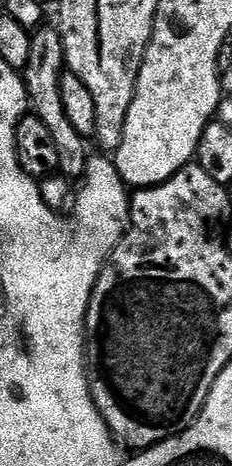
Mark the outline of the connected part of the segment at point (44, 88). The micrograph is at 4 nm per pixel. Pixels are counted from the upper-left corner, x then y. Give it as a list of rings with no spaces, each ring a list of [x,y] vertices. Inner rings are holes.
[[[47,24],[32,33],[31,43],[33,48],[29,52],[29,64],[23,71],[28,99],[34,113],[52,133],[53,142],[57,146],[60,173],[72,180],[80,179],[86,175],[89,151],[86,148],[86,139],[70,124],[61,103],[60,76],[65,70],[63,38],[54,25]]]

